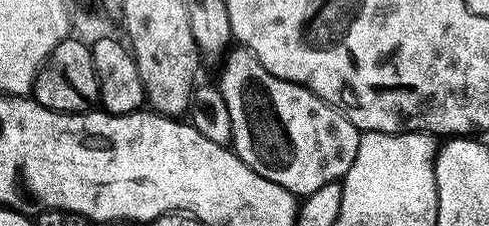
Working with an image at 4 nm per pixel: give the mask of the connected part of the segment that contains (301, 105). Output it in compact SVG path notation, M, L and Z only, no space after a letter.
M230 48L221 63L219 88L227 103L227 111L231 111L231 148L239 159L243 159L243 163L247 163L247 167L263 175L263 179L271 179L271 183L287 187L287 191L301 199L319 191L319 187L327 187L327 183L344 179L351 163L355 163L362 130L353 126L342 110L334 109L322 97L316 97L311 90L294 81L284 81L271 75L271 71L267 71L267 67L263 67L263 63L259 63L257 56L247 48Z

